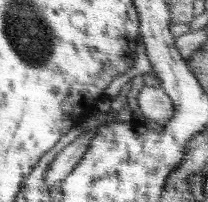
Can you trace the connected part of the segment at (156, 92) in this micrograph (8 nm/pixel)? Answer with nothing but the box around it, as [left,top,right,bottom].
[137,85,174,128]

